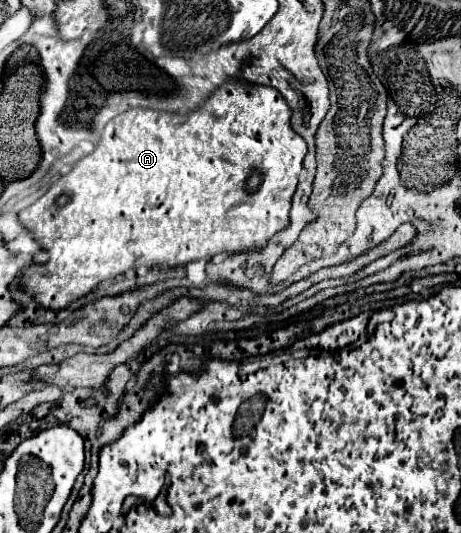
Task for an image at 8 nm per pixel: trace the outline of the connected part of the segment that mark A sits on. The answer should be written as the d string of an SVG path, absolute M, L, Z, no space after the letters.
M226 80L220 88L216 88L208 96L208 100L202 106L198 106L196 110L192 110L188 114L158 112L158 110L148 110L148 108L132 108L132 110L118 114L116 118L112 118L106 124L96 150L90 156L82 158L70 172L60 176L40 200L36 200L32 206L28 206L20 212L22 224L34 232L34 238L48 254L48 260L44 262L48 274L42 274L36 268L32 268L30 274L22 280L24 290L34 294L34 298L44 308L60 310L60 308L66 308L76 298L88 294L102 280L114 280L118 274L124 274L130 268L132 270L136 270L140 266L152 268L152 266L160 266L162 262L166 262L168 266L178 266L178 264L188 264L192 260L200 260L206 256L216 256L224 250L242 252L242 250L252 250L252 248L264 246L276 232L280 232L288 226L290 200L296 192L298 174L300 174L302 162L308 154L306 142L292 130L290 118L292 118L292 112L276 88L262 86L262 84L248 84L244 80Z

